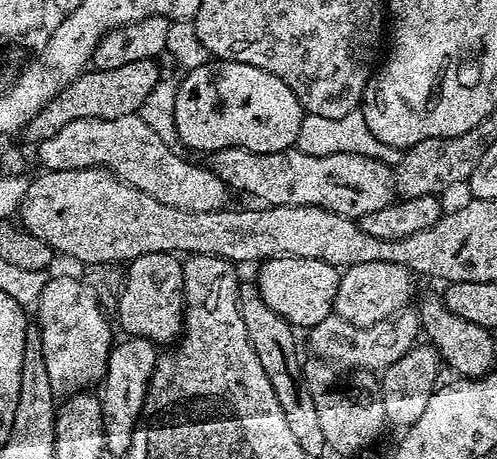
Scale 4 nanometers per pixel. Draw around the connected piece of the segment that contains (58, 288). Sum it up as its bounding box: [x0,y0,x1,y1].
[35,276,115,397]

